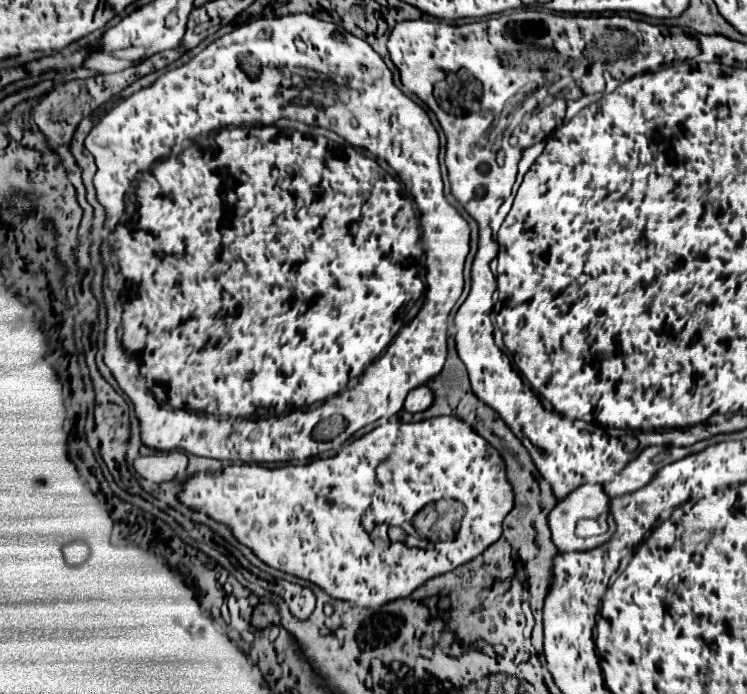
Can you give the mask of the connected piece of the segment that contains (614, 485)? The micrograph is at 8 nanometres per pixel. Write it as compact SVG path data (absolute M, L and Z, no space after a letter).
M708 438L708 440L700 440L700 442L696 442L692 446L686 446L686 448L670 446L670 448L662 448L660 452L658 452L658 446L648 446L646 450L642 450L636 456L636 460L628 462L624 466L624 470L620 474L616 474L610 482L606 482L602 488L610 498L630 494L630 492L646 486L648 478L652 478L656 474L656 470L660 470L662 466L666 466L670 462L676 462L676 460L680 460L680 458L692 454L692 452L700 452L714 442L718 442L718 440Z

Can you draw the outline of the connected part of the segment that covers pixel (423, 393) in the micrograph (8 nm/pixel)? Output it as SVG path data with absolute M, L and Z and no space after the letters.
M418 386L416 390L412 390L412 394L408 394L406 402L404 402L404 410L406 412L424 412L426 408L430 408L432 404L432 390L428 386Z

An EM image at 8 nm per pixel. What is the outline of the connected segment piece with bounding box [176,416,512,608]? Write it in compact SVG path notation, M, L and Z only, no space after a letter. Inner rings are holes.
M452 416L414 424L392 422L392 426L376 428L351 442L338 456L318 458L306 466L270 470L257 464L239 464L226 466L220 474L196 472L178 486L176 496L190 510L228 526L234 538L270 568L308 580L320 586L330 598L344 600L356 608L378 608L408 598L430 578L470 562L500 538L502 520L512 510L512 488L506 480L504 460L466 422ZM440 498L458 500L466 506L462 518L464 530L454 540L436 542L430 544L432 550L424 550L422 546L406 546L388 538L390 526L398 526L404 534L420 538L412 528L412 518L420 508Z

